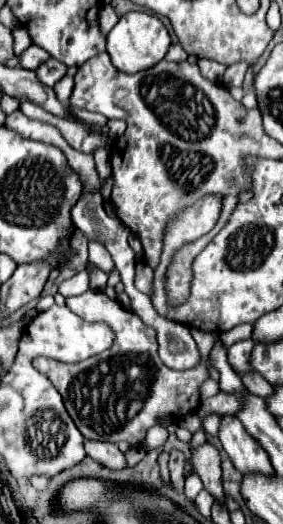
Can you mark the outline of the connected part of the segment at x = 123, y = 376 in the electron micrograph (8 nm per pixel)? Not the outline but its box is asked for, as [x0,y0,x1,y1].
[33,290,219,446]

